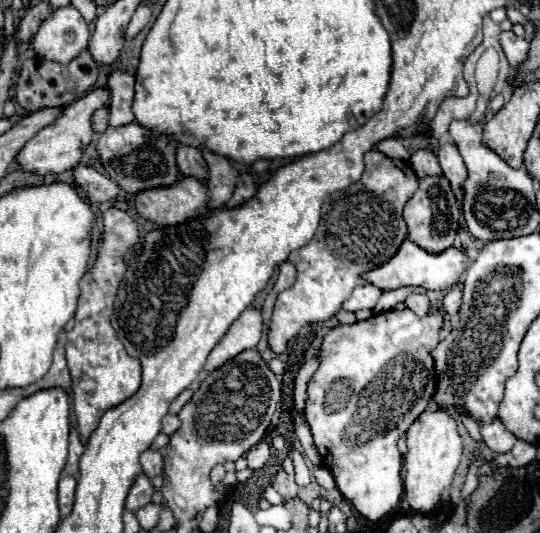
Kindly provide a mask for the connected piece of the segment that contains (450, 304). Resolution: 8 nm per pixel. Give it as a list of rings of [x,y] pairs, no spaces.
[[[458,287],[448,289],[444,295],[444,311],[448,315],[456,315],[460,311],[460,303],[462,303],[462,291]]]

